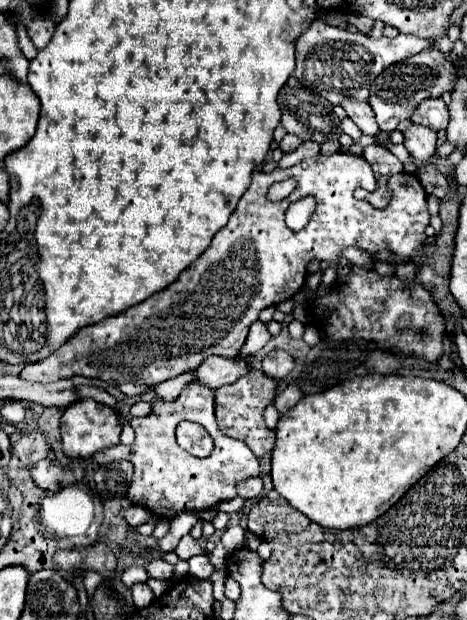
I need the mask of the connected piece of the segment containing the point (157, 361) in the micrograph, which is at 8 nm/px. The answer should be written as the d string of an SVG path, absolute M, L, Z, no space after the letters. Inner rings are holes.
M335 152L331 156L313 156L305 158L305 162L295 164L293 168L275 168L273 172L253 172L253 182L249 190L239 200L235 212L229 218L229 224L221 228L221 232L213 238L211 246L187 268L181 272L179 280L173 282L169 288L153 294L145 302L129 308L127 312L105 318L99 324L81 328L71 340L67 340L59 350L55 350L47 360L39 364L27 364L21 370L21 378L27 382L57 382L61 378L71 376L87 376L87 378L99 378L107 384L121 384L121 382L135 382L135 384L147 384L155 386L159 382L165 382L169 378L175 378L183 372L195 370L205 358L217 354L223 358L235 358L245 344L245 338L249 334L249 326L259 318L259 312L269 306L277 306L283 300L293 298L299 288L305 284L305 270L307 264L317 256L321 260L337 264L341 258L341 248L355 246L365 252L369 252L375 260L401 264L411 260L413 252L423 248L425 242L425 228L429 226L431 215L427 212L425 202L425 190L421 182L415 178L415 174L399 172L391 176L389 188L393 190L393 200L385 210L373 208L367 200L355 200L353 190L365 188L367 192L373 192L377 188L375 176L371 172L371 166L363 156L351 156L345 152ZM297 178L299 186L297 190L287 196L285 200L271 202L267 200L267 190L273 182ZM313 196L317 200L317 208L309 220L309 224L293 232L285 226L285 212L289 204Z

